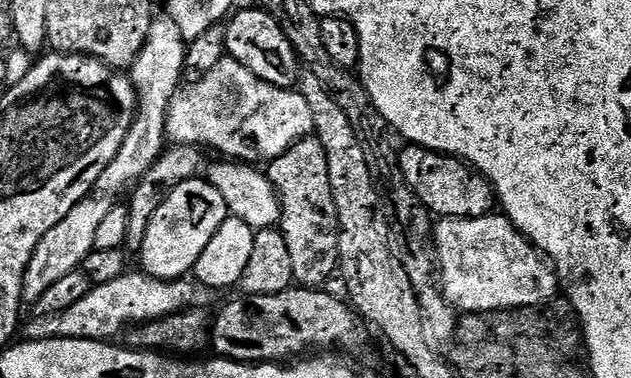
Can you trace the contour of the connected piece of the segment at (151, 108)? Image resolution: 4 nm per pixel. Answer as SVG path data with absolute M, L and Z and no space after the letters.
M168 17L154 18L149 27L149 36L139 53L139 57L131 68L133 87L137 91L137 115L133 118L127 137L123 137L123 145L119 153L115 153L115 161L103 169L96 190L106 196L114 197L121 190L132 188L155 165L155 161L167 147L165 122L169 112L169 103L173 94L182 86L185 69L185 48L187 40L179 33L172 19Z

